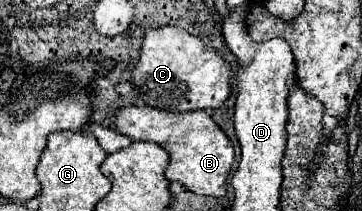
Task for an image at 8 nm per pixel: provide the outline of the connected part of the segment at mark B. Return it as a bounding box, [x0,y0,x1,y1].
[116,107,234,195]

